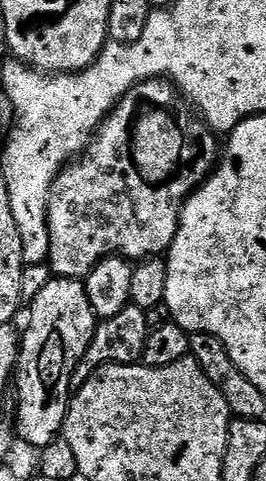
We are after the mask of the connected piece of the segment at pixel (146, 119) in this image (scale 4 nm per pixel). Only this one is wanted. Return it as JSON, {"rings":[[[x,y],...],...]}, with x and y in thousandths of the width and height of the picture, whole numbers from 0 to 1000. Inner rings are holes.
{"rings":[[[553,166],[496,181],[425,220],[398,247],[380,254],[357,283],[331,293],[331,306],[316,310],[308,322],[229,349],[211,374],[195,380],[195,393],[180,403],[184,511],[173,543],[192,572],[199,576],[263,578],[267,582],[312,582],[338,570],[338,561],[353,561],[353,553],[368,553],[368,545],[383,545],[402,532],[459,532],[485,545],[613,534],[628,526],[632,514],[654,503],[654,486],[669,478],[669,462],[677,459],[677,437],[692,430],[695,416],[782,372],[820,331],[820,299],[812,308],[808,289],[816,291],[816,285],[726,239],[711,218],[695,214],[677,193],[628,166]]]}

